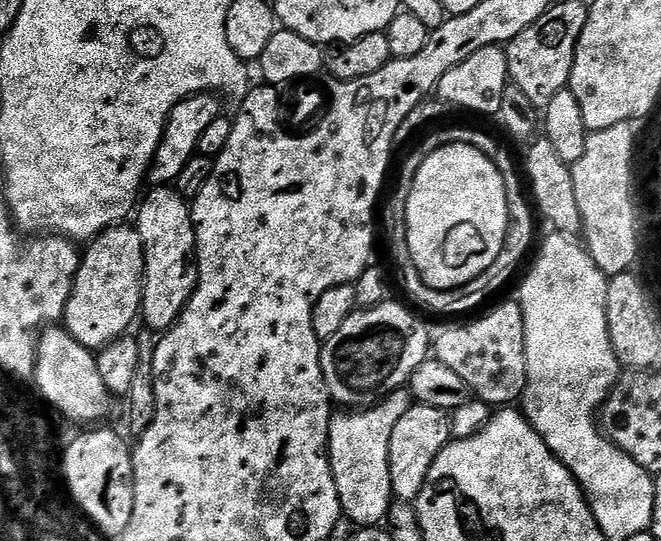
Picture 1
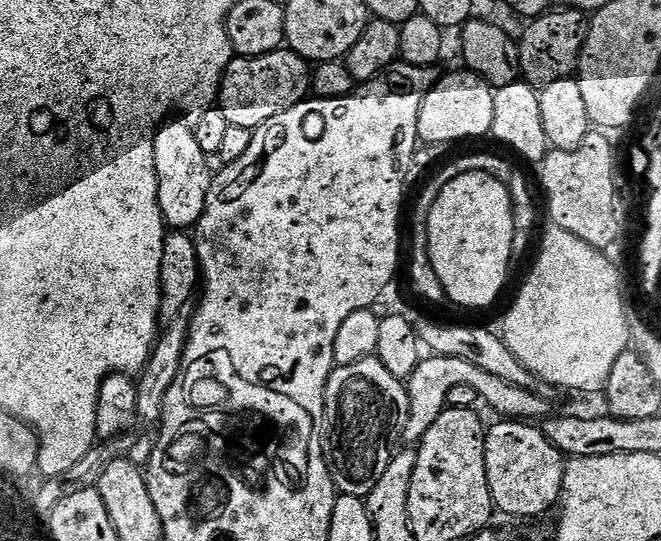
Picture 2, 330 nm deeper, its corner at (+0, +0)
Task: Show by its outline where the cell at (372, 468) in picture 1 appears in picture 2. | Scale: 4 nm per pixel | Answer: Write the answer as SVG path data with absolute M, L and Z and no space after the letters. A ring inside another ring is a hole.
M428 354L421 359L420 364L414 370L414 374L409 376L406 381L408 397L410 398L410 414L406 418L402 437L405 445L419 445L420 439L426 434L426 430L430 430L430 426L434 426L434 422L438 422L444 409L449 407L450 390L454 390L458 386L470 386L474 389L477 397L481 401L484 399L500 418L521 422L540 422L553 415L554 412L551 402L546 397L539 396L539 391L514 386L510 382L502 382L502 378L498 378L494 374L486 374L486 370L478 370L478 366L465 362L463 358Z

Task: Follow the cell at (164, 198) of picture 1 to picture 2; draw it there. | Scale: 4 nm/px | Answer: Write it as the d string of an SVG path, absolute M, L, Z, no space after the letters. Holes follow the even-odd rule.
M172 118L156 129L154 166L158 174L158 202L164 223L172 230L192 230L206 210L206 198L214 179L210 157L198 146L195 127L180 118Z

